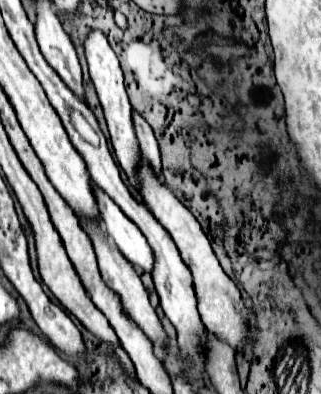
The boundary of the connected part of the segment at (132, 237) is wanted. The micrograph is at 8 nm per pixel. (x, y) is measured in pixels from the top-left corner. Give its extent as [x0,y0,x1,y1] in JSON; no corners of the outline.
[95,186,155,272]

